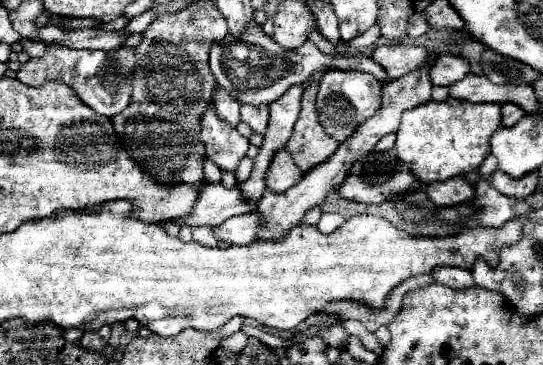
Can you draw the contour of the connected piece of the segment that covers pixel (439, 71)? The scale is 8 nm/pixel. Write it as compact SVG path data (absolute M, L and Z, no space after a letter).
M440 55L430 67L432 85L452 85L470 73L470 63L458 55Z

